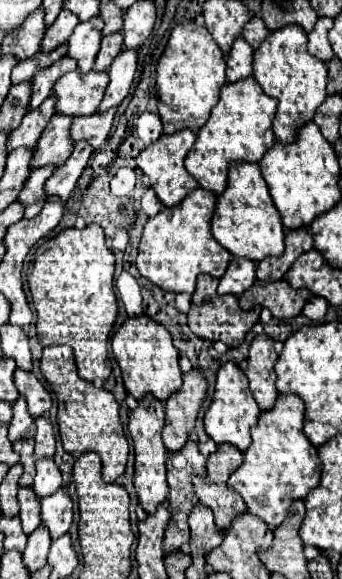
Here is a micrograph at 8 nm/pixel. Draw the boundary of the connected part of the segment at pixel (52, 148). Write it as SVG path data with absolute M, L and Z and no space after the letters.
M55 114L49 120L43 136L37 142L35 156L31 160L33 168L41 168L47 164L61 166L71 156L71 150L73 150L73 140L69 134L71 122L73 122L73 116L63 116L63 114Z

